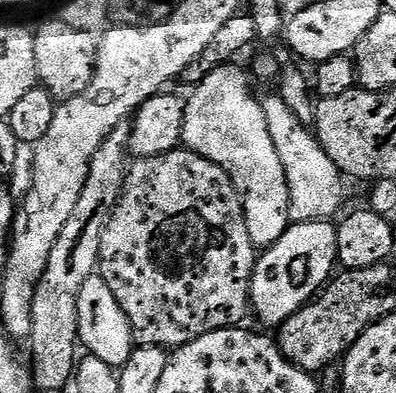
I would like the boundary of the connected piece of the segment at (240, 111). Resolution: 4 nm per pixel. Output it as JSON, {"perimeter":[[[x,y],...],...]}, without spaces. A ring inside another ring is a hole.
{"perimeter":[[[233,63],[210,71],[210,75],[189,92],[192,94],[187,94],[180,139],[183,148],[194,150],[228,172],[244,204],[250,239],[257,250],[265,251],[278,243],[290,226],[288,208],[292,200],[284,161],[276,140],[270,135],[261,98],[252,94],[253,82],[238,66]]]}

